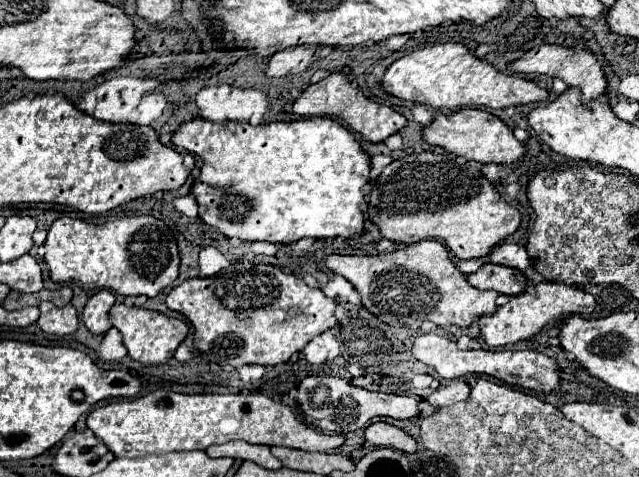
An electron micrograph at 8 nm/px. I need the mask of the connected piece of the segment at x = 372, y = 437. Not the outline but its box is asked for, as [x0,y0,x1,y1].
[365,421,417,453]

